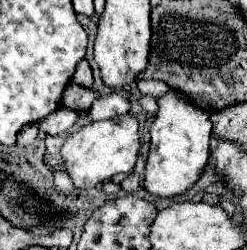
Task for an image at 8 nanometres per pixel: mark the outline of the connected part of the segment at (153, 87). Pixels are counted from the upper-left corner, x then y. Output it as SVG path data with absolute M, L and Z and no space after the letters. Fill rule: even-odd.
M140 80L138 82L138 90L142 94L150 94L150 96L158 98L158 96L162 96L168 90L168 84L160 82L160 80Z

